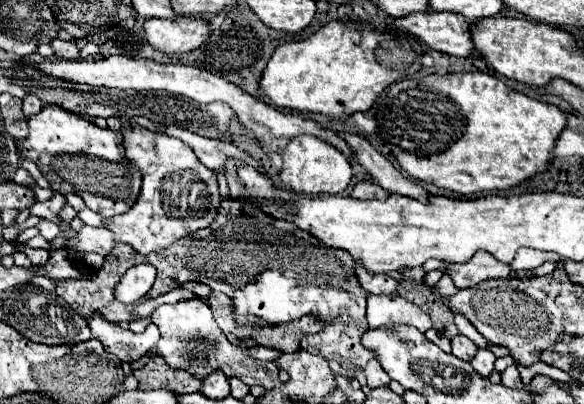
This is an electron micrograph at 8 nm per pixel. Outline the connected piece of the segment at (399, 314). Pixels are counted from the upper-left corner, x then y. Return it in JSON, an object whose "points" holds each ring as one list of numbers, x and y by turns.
{"points":[[367,296,367,322,369,328,383,328,385,324,409,324,419,332,427,332,431,328,431,318,421,312,419,306,407,302,401,296]]}

